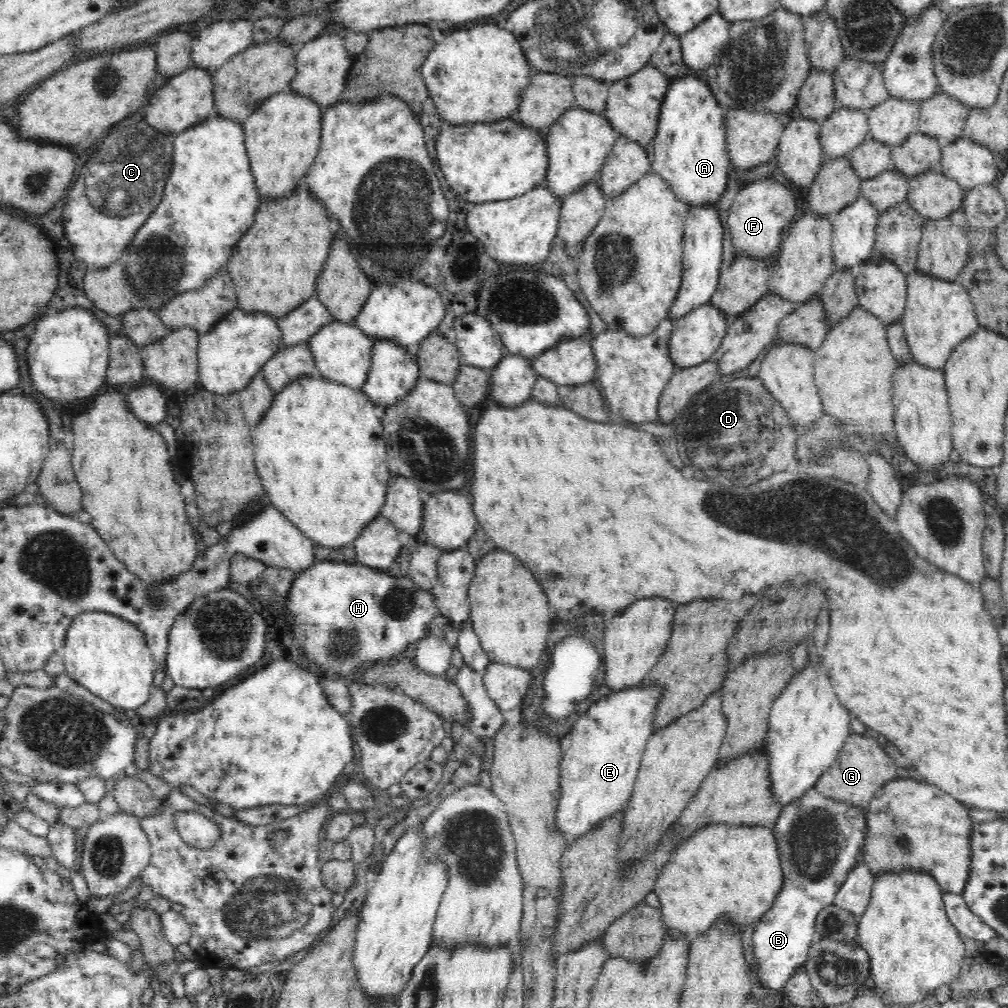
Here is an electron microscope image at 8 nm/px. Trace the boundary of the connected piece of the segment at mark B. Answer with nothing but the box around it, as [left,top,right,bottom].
[753,787,868,991]

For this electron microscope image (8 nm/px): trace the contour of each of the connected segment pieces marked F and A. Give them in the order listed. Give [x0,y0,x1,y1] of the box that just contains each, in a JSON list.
[[726,177,796,260],[652,75,730,205]]

